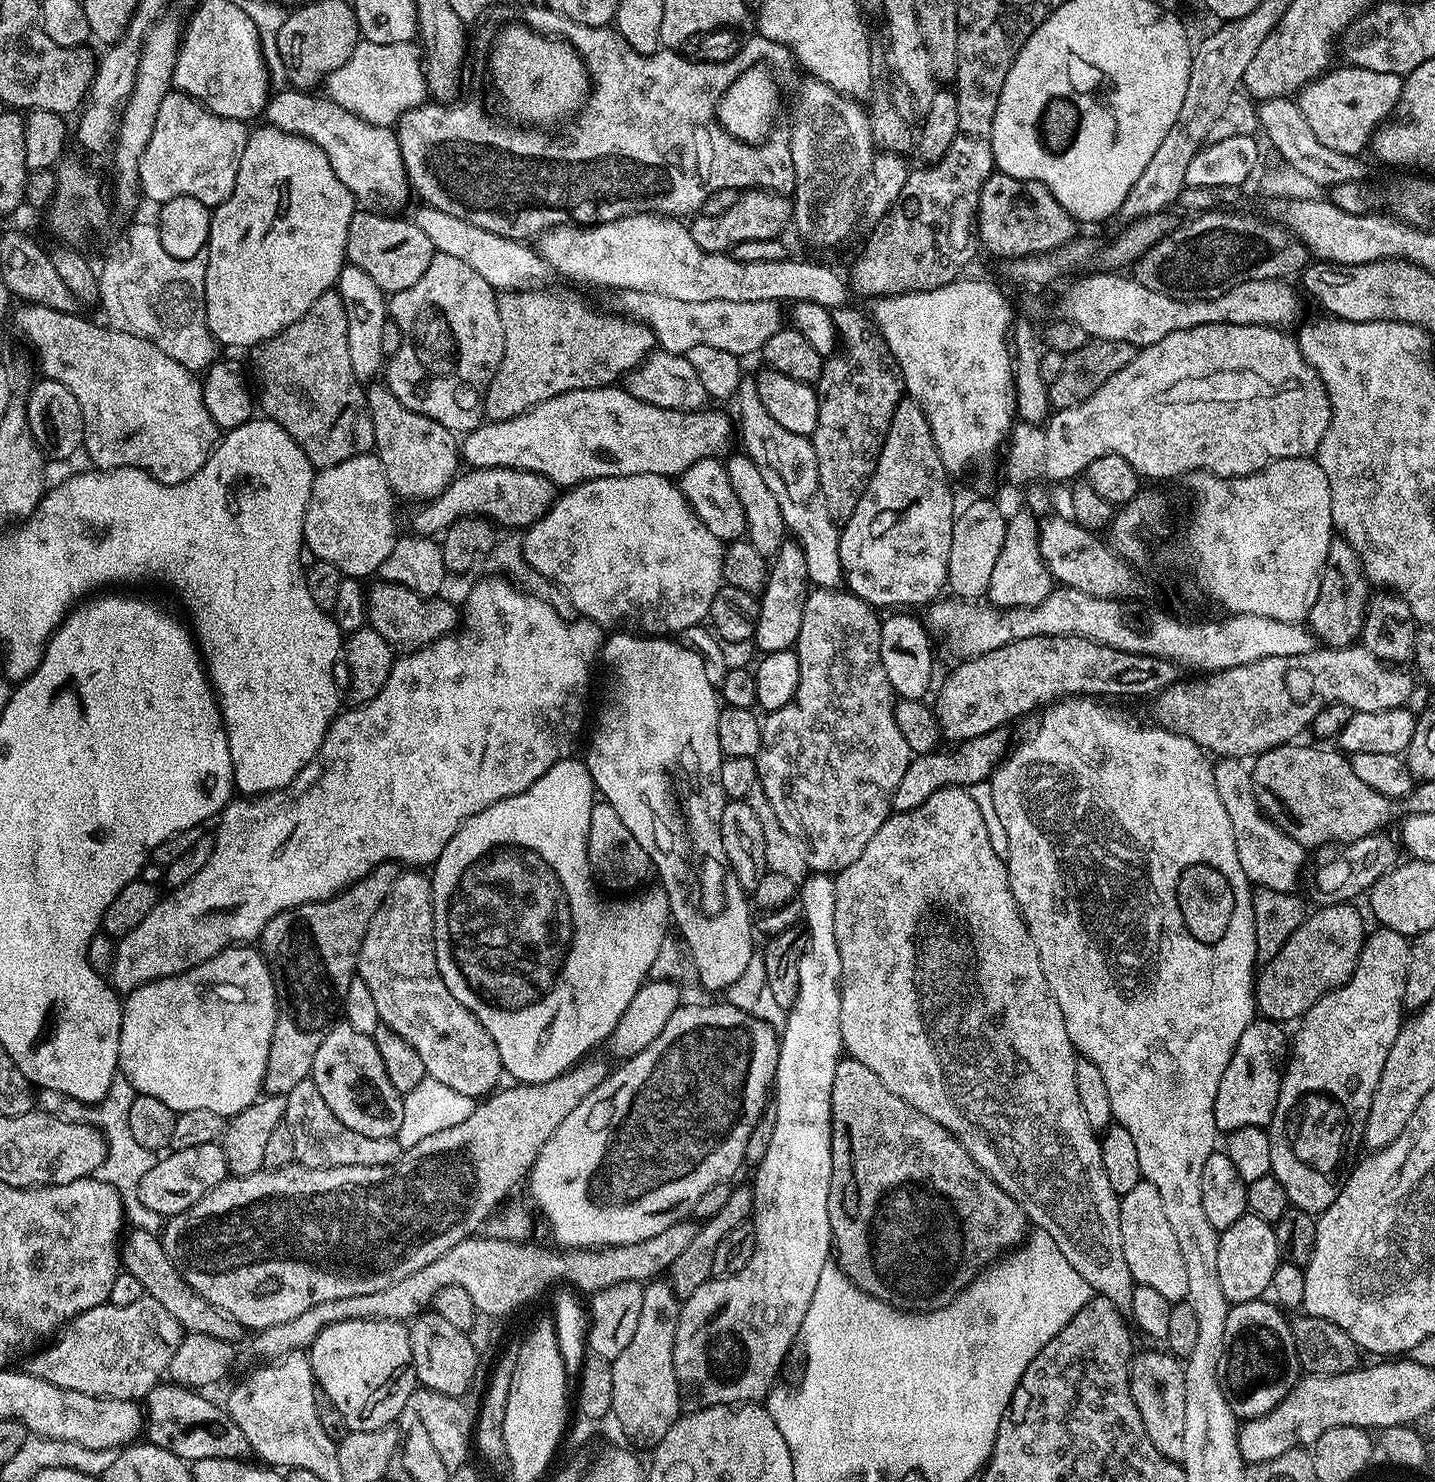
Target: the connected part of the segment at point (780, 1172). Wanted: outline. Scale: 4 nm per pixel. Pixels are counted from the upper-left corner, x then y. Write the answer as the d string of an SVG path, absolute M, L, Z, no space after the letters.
M812 872L804 877L799 885L800 901L804 907L802 924L806 929L804 941L804 953L798 962L798 994L791 1008L787 1009L784 1020L784 1032L779 1033L780 1053L778 1054L778 1066L776 1067L776 1079L774 1081L774 1135L770 1138L770 1146L766 1150L766 1158L755 1169L756 1181L750 1184L752 1189L752 1214L751 1227L756 1233L754 1242L754 1254L750 1254L750 1262L742 1266L729 1276L718 1276L708 1280L694 1294L690 1294L688 1300L680 1305L680 1317L678 1318L678 1330L674 1334L674 1374L680 1384L681 1393L693 1400L693 1405L702 1408L715 1408L717 1406L743 1406L749 1402L760 1402L767 1397L777 1383L776 1375L792 1348L792 1343L797 1343L802 1326L802 1318L806 1318L806 1310L810 1306L810 1298L814 1298L814 1290L818 1287L818 1278L822 1278L822 1270L830 1263L830 1253L833 1251L832 1227L830 1226L830 1214L828 1213L828 1195L832 1185L832 1141L834 1129L832 1127L832 1091L834 1090L834 1070L842 1059L842 1026L840 1015L842 1014L842 998L840 997L840 975L842 974L842 958L838 954L838 938L834 938L834 904L836 902L836 882L831 875L822 872Z

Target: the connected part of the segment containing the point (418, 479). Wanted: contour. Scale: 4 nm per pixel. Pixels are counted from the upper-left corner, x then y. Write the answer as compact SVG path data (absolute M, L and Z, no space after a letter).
M387 383L367 385L366 399L376 439L374 452L386 470L386 482L393 493L399 499L401 496L415 502L427 502L440 496L449 482L456 479L456 467L462 464L457 437L446 426L402 406Z

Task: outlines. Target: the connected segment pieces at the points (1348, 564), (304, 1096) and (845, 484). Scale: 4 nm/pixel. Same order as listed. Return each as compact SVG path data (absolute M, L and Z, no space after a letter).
M1333 538L1328 547L1324 572L1320 576L1318 598L1306 621L1307 627L1327 647L1355 645L1360 639L1360 628L1364 625L1364 610L1368 606L1369 595L1370 583L1364 576L1364 561L1345 539Z
M310 1078L298 1082L294 1090L284 1097L286 1110L283 1123L290 1126L294 1134L295 1163L305 1164L307 1168L334 1168L344 1166L386 1166L400 1159L402 1149L395 1136L390 1138L366 1138L358 1130L350 1130L326 1106L326 1098L318 1094L318 1086Z
M847 306L831 309L831 313L839 344L836 351L825 359L824 368L814 385L818 398L818 426L810 439L814 454L818 454L818 478L822 498L826 498L826 510L830 510L833 520L843 522L850 518L850 514L854 514L874 474L884 439L890 430L890 422L894 418L894 410L902 399L902 377L892 358L892 351L865 313L863 316L858 309Z

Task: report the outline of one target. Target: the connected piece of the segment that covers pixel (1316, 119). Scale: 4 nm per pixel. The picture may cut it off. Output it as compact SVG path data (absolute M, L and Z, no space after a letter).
M1355 66L1333 67L1331 70L1307 81L1299 89L1295 102L1314 130L1318 142L1332 150L1351 153L1369 143L1376 123L1387 121L1400 103L1401 77L1382 74L1378 70Z

